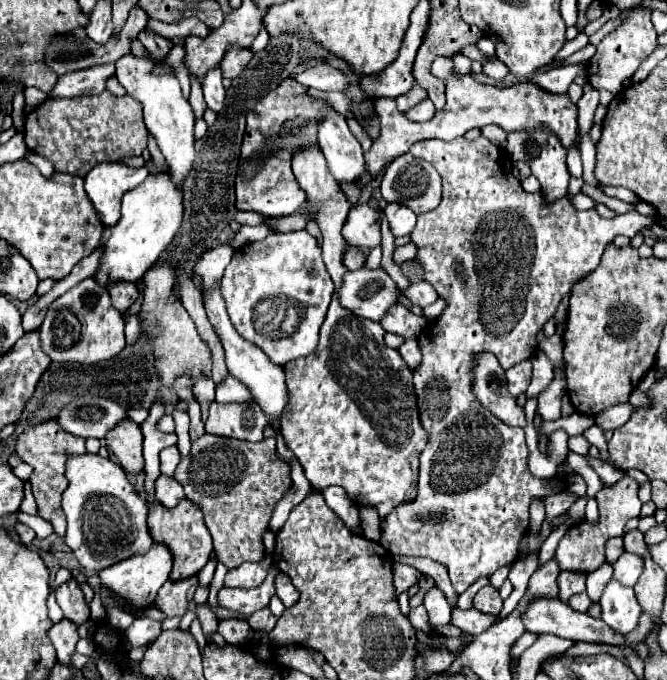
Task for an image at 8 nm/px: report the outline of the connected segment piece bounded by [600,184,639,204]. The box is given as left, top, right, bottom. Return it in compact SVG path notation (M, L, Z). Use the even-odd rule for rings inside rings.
M600 184L600 189L607 196L620 199L626 203L635 204L639 201L639 198L637 198L637 196L635 196L635 194L631 192L631 190L623 187L612 187Z

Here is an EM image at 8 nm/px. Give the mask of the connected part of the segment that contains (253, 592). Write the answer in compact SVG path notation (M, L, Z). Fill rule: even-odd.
M271 566L267 578L263 580L263 586L257 588L221 588L219 590L219 606L229 610L241 610L245 614L253 614L257 610L263 610L269 606L271 596L275 596L275 578L279 570L277 566Z

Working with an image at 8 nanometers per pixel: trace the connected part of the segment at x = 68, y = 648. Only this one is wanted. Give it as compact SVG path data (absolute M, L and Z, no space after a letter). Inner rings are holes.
M63 618L57 624L53 624L53 628L49 630L49 638L57 650L57 660L71 662L71 654L75 652L75 644L79 640L77 626L71 620Z

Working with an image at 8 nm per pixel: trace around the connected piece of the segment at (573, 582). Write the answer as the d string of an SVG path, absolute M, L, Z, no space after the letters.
M559 574L557 586L559 586L559 600L567 604L571 596L585 592L585 578L579 578L579 574Z

